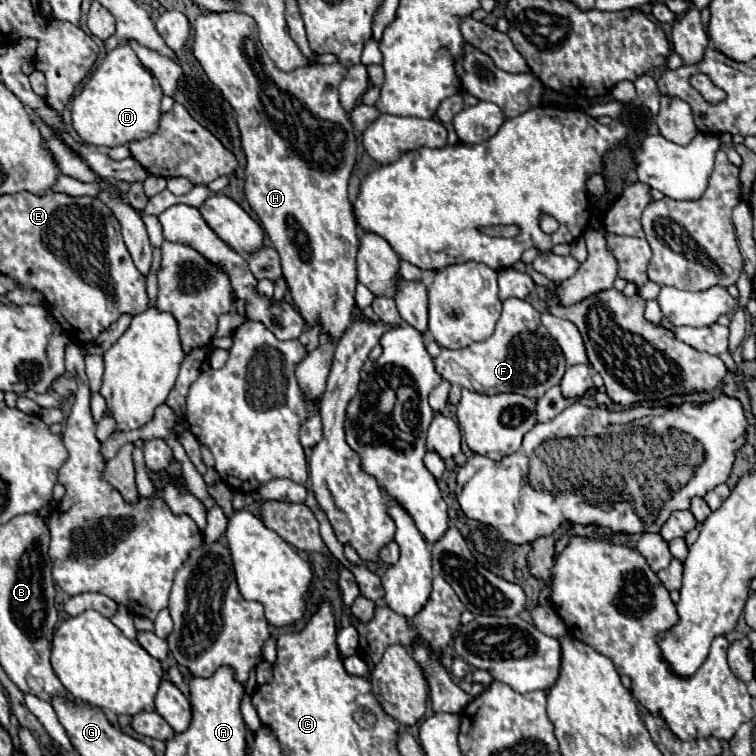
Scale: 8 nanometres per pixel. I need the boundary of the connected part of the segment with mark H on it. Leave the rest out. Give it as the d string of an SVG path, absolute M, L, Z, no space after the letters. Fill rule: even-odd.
M235 12L201 14L195 22L193 54L203 66L209 80L221 90L221 94L237 114L243 150L247 156L245 196L281 256L283 276L287 280L295 306L309 326L319 324L337 340L351 324L351 306L355 304L357 284L355 250L359 248L357 222L347 198L347 180L355 164L357 142L355 130L349 122L347 112L339 104L337 94L337 86L345 78L347 68L341 64L309 64L305 68L283 72L263 50L255 20L247 14ZM297 230L305 234L305 246L295 240Z

